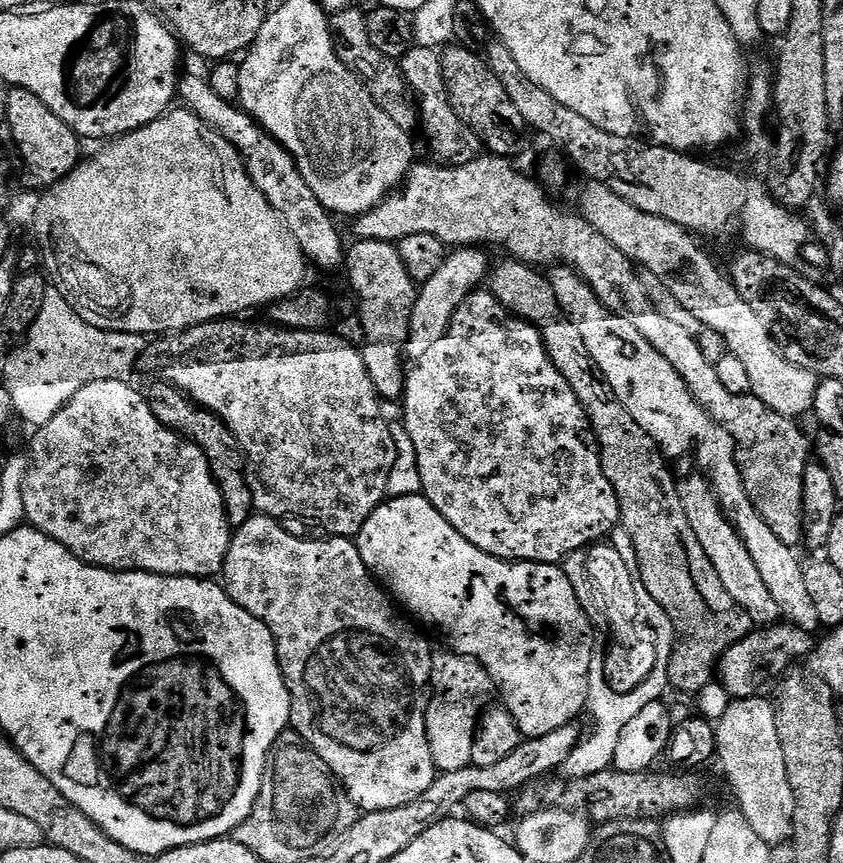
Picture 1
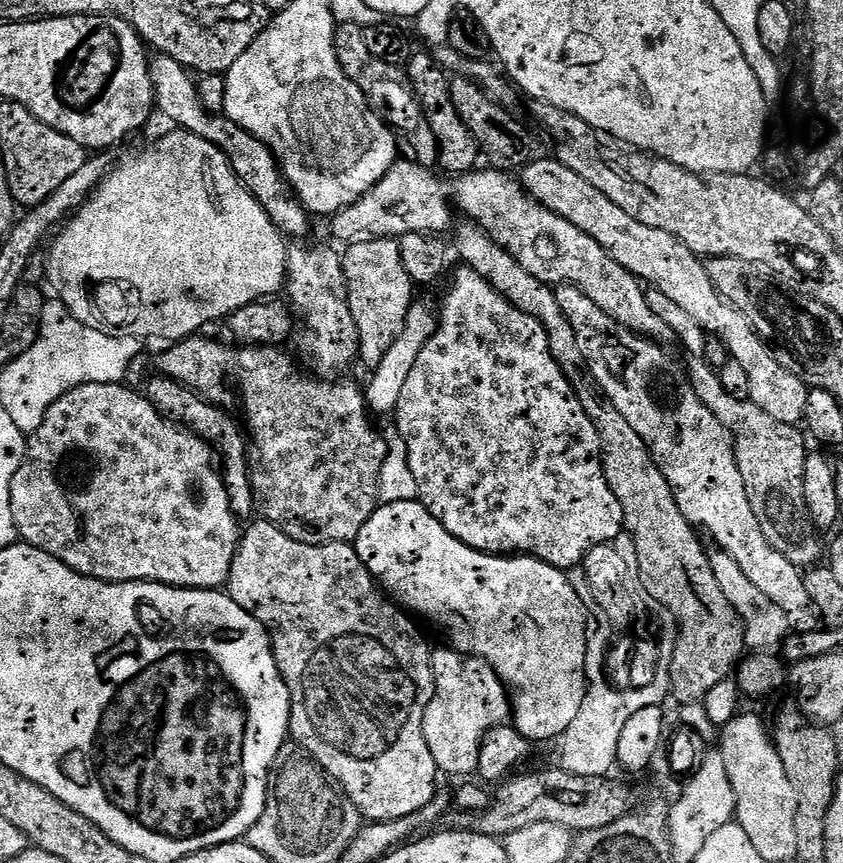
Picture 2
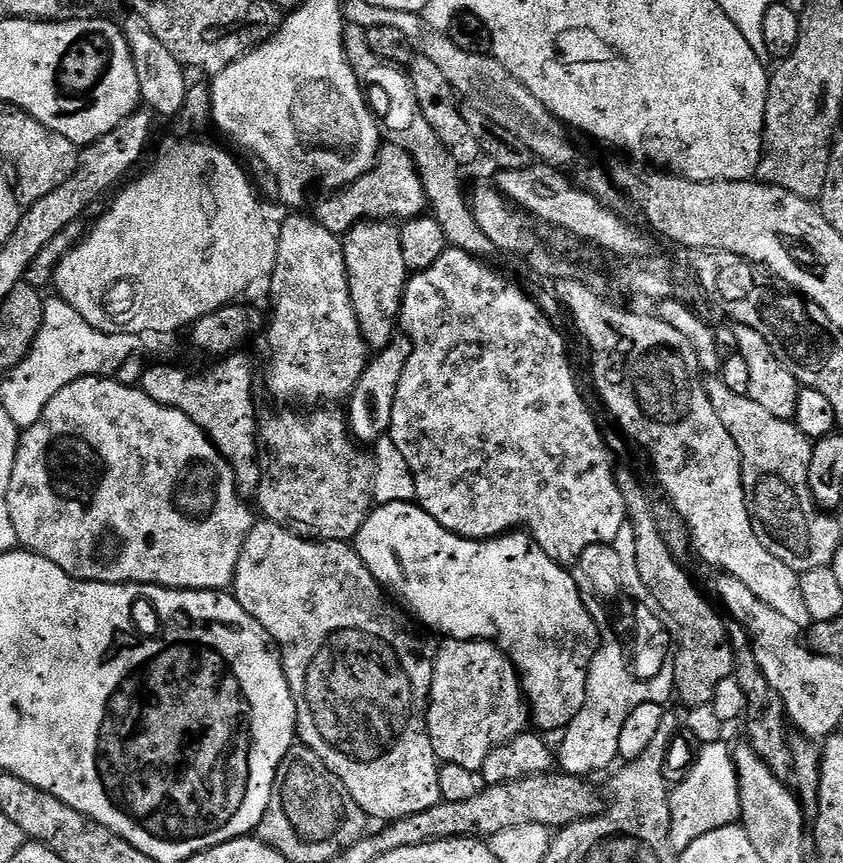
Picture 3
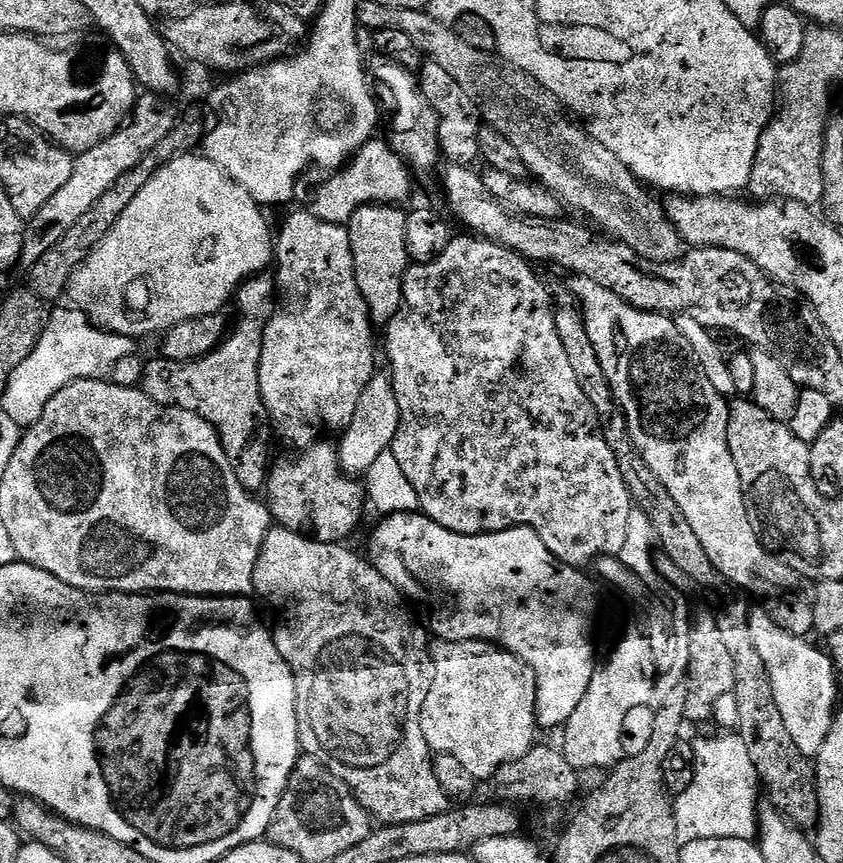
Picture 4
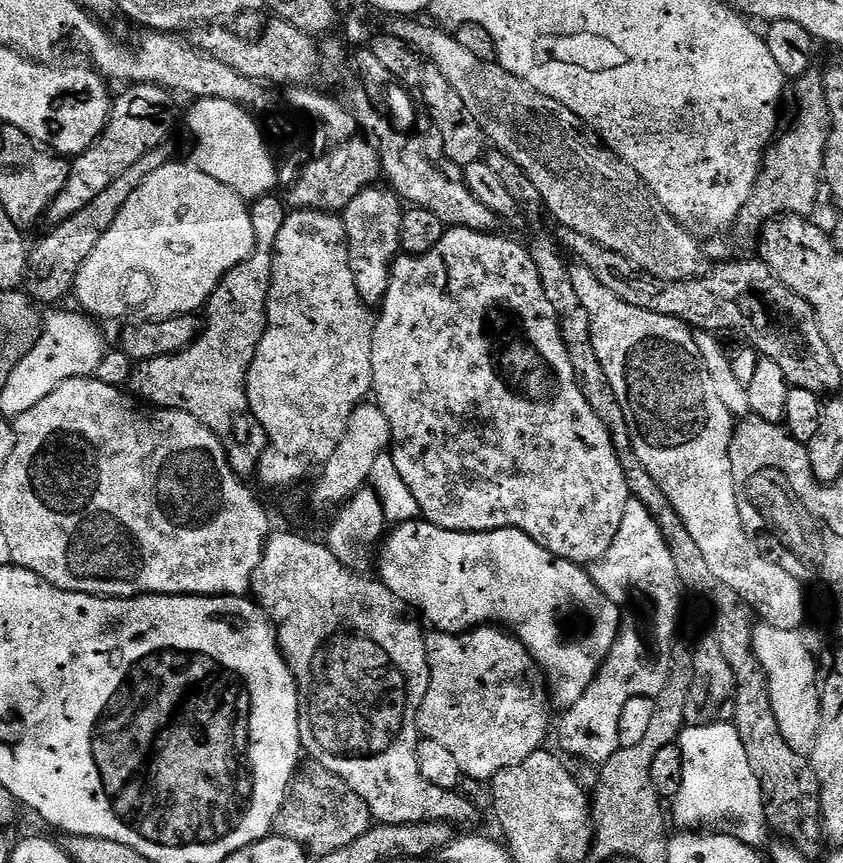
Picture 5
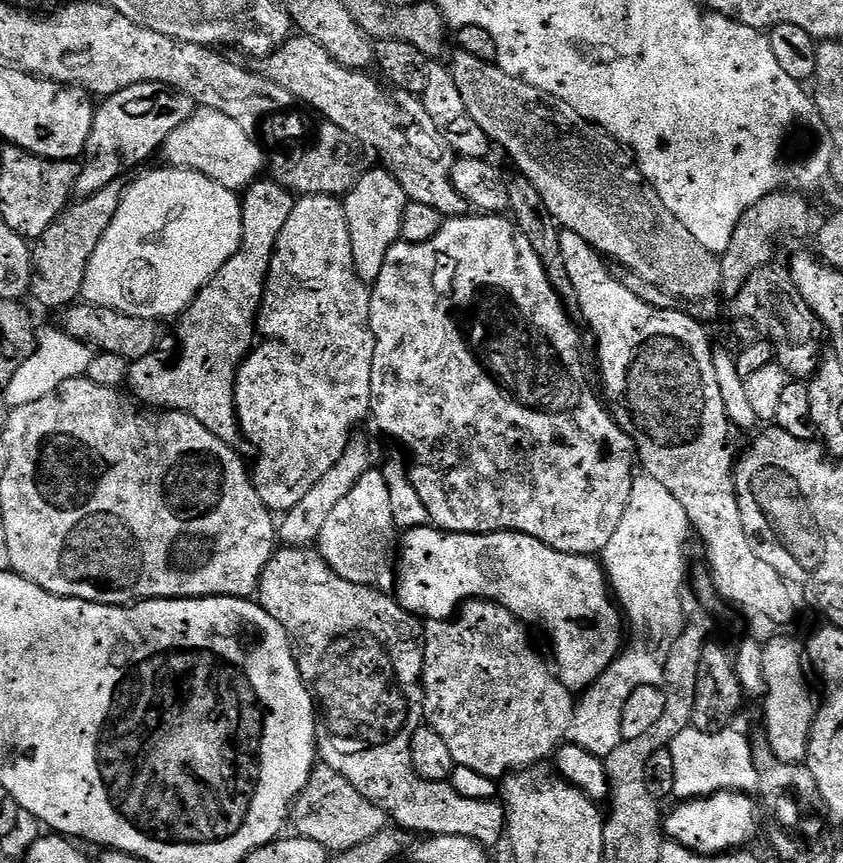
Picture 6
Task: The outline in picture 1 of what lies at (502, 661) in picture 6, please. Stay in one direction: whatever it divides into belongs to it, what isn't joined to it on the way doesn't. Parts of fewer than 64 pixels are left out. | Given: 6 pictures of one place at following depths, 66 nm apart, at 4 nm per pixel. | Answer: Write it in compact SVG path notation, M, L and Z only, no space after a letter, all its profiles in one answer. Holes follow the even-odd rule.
M451 650L437 651L432 658L432 686L426 714L430 754L440 772L462 770L472 763L471 754L484 699L493 695L494 685L477 660Z

